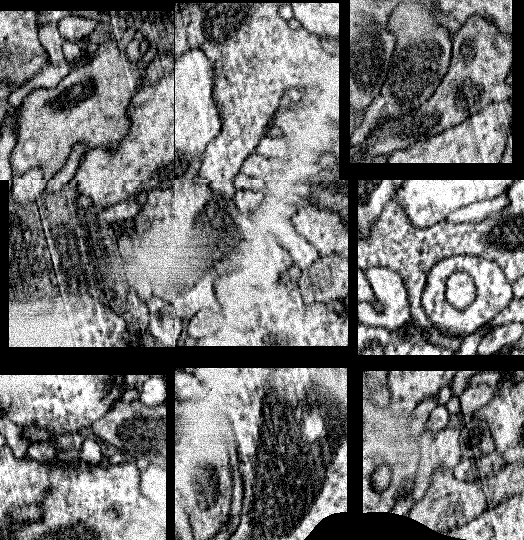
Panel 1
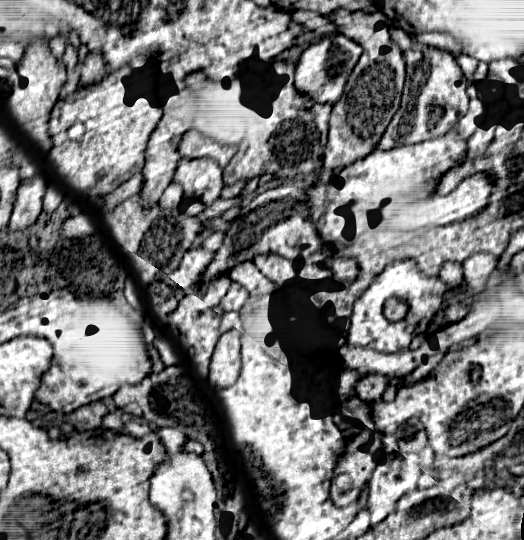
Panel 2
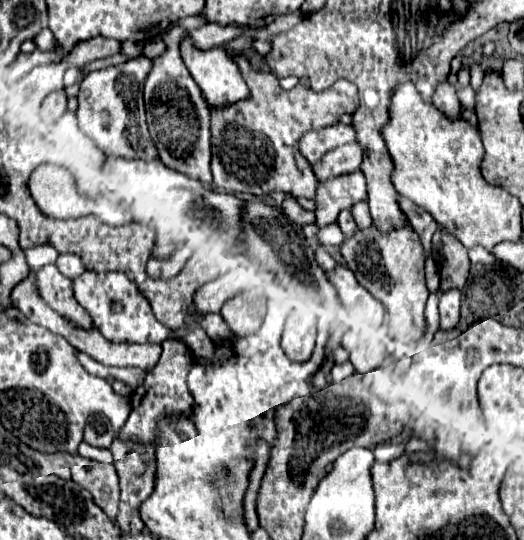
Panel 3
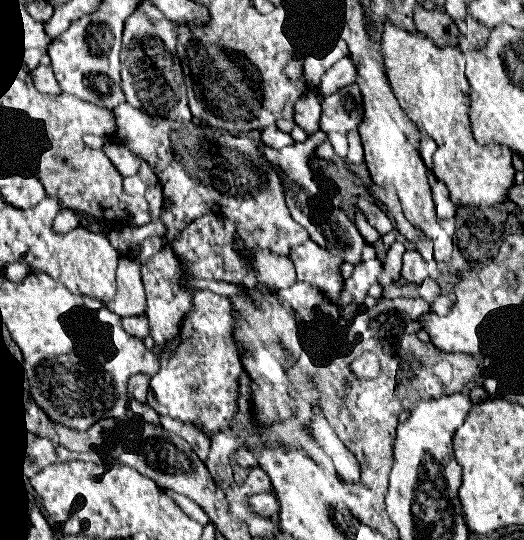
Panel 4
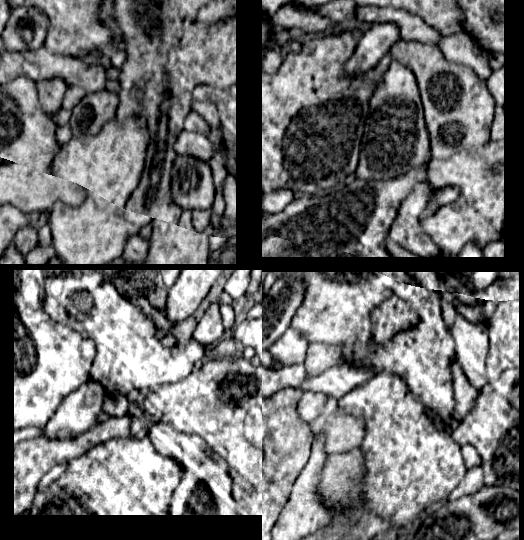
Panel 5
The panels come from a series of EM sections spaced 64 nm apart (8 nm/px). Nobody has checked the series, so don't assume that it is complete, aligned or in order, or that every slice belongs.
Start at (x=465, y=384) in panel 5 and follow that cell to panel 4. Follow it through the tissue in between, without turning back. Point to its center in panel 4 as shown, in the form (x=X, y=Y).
(x=137, y=326)

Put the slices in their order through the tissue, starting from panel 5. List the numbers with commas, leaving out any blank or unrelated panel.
5, 4, 3, 2, 1

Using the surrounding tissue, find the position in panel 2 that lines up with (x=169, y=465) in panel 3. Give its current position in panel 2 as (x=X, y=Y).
(x=313, y=474)

